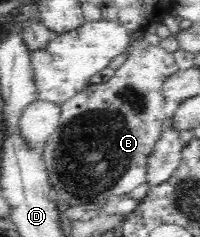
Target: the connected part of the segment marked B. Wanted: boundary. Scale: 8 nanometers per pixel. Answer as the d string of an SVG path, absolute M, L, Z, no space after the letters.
M140 32L128 33L125 61L107 82L94 84L60 106L59 128L50 136L43 160L52 186L69 206L81 206L87 212L103 207L113 196L129 195L146 183L147 163L157 141L164 133L162 123L170 110L162 90L163 82L179 69L173 52L151 45Z

